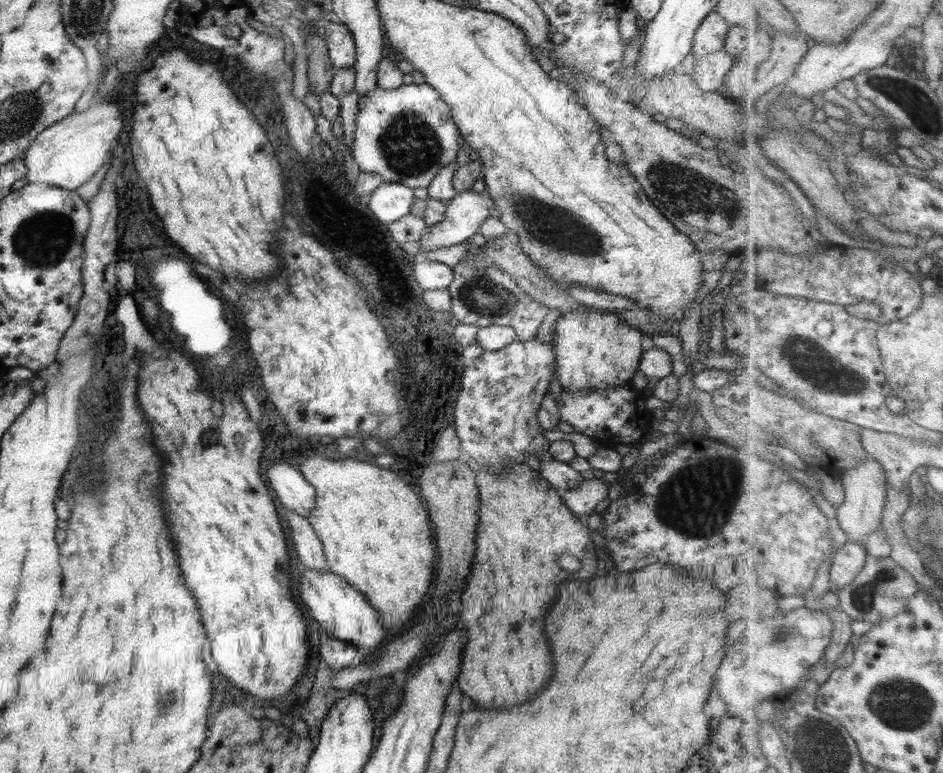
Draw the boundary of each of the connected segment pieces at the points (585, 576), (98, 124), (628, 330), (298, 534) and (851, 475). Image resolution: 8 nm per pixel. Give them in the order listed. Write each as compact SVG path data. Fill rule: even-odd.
M515 462L511 466L505 468L505 472L501 474L490 474L486 472L482 467L474 468L474 472L477 475L477 485L479 486L480 508L479 508L479 521L476 529L475 543L475 557L473 558L473 564L471 567L470 576L465 581L465 589L461 596L461 611L459 612L459 621L454 630L460 631L465 638L465 644L463 644L462 653L462 666L456 683L458 688L462 691L463 695L468 696L472 700L472 705L477 708L508 708L516 706L517 704L526 704L532 700L532 696L536 696L546 684L548 680L552 678L552 652L550 652L550 646L548 644L540 644L540 642L546 642L545 633L545 616L549 611L549 608L555 603L557 596L559 595L560 585L564 581L568 581L571 577L576 577L578 581L582 583L590 583L592 579L597 576L596 566L598 566L597 546L594 545L589 527L585 521L575 515L566 505L563 504L563 500L559 495L559 491L552 488L552 485L542 475L531 469L528 464L518 464ZM562 554L570 554L570 556L576 556L582 563L582 567L576 574L566 571L564 568L558 565L558 557Z
M104 100L96 101L83 112L73 112L45 128L25 150L24 164L28 183L46 183L75 191L88 182L104 164L110 162L114 140L124 130L124 109Z
M594 311L562 313L556 321L556 336L552 341L556 354L555 376L566 392L585 388L623 386L638 371L642 357L642 334L624 323L618 314Z
M278 506L277 511L280 512L279 516L286 520L286 524L290 524L288 530L290 530L290 540L294 542L292 548L296 550L300 562L310 570L319 570L320 572L328 570L329 566L324 558L322 542L318 540L310 522L286 507Z
M873 456L873 458L867 458L860 466L847 470L842 476L847 497L842 506L835 506L839 526L845 531L849 541L860 543L882 527L882 518L886 510L886 500L888 500L888 488L886 488L888 471L881 460Z

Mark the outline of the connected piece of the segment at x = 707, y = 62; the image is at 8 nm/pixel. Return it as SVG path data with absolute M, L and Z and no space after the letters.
M726 51L704 55L696 61L693 75L697 86L704 92L719 92L725 83L725 76L736 64L736 58Z

